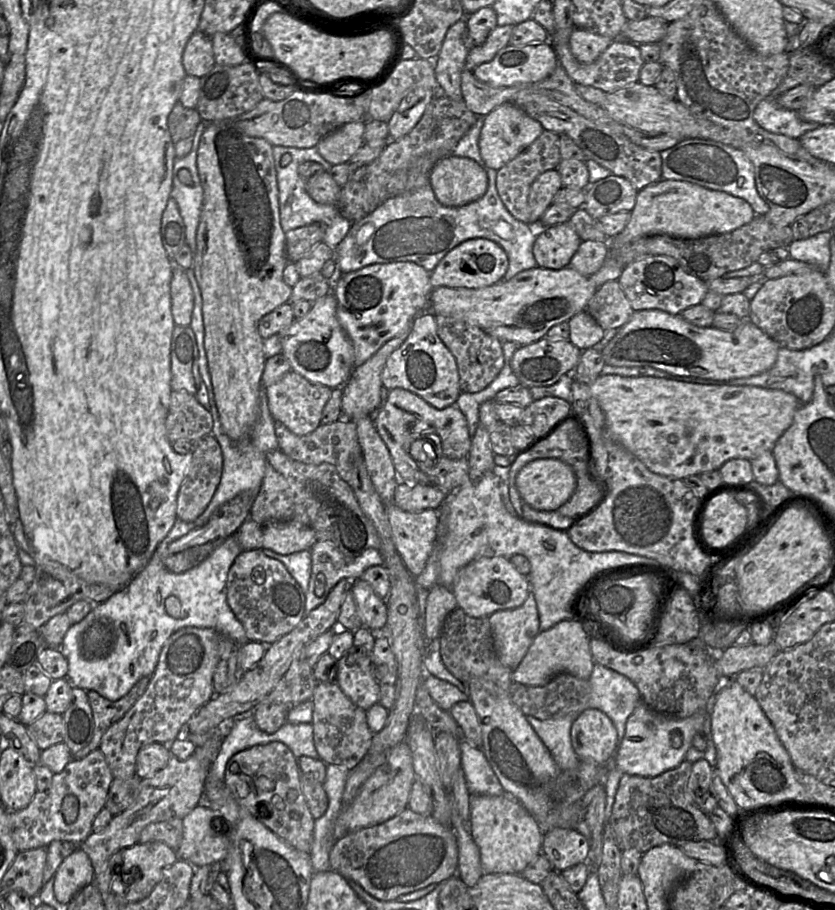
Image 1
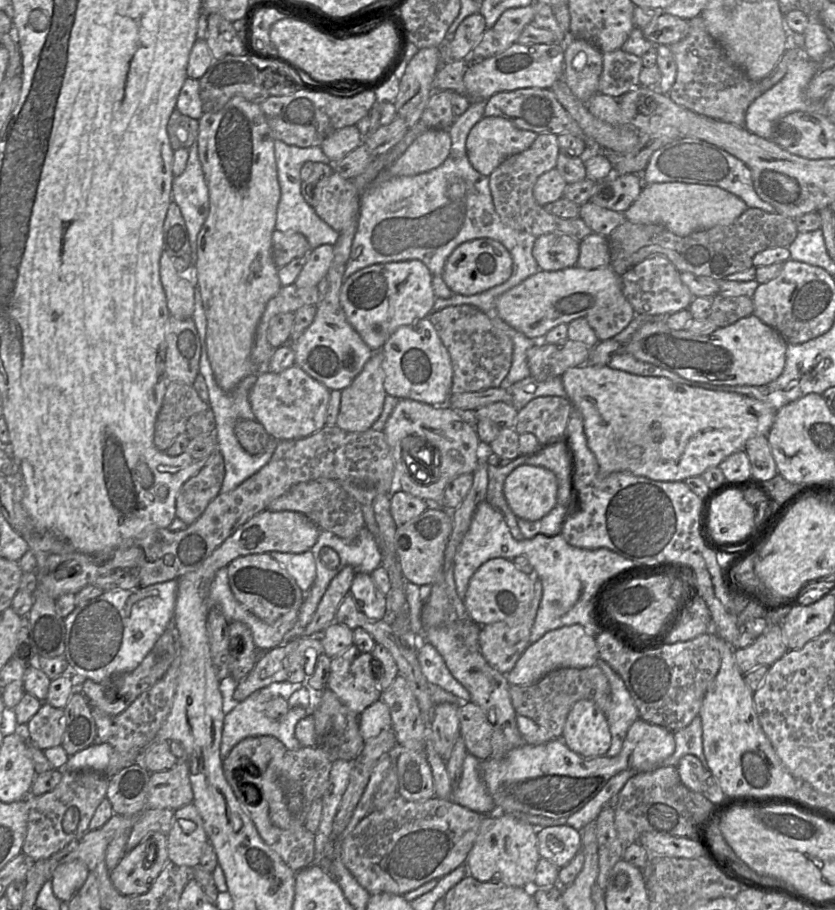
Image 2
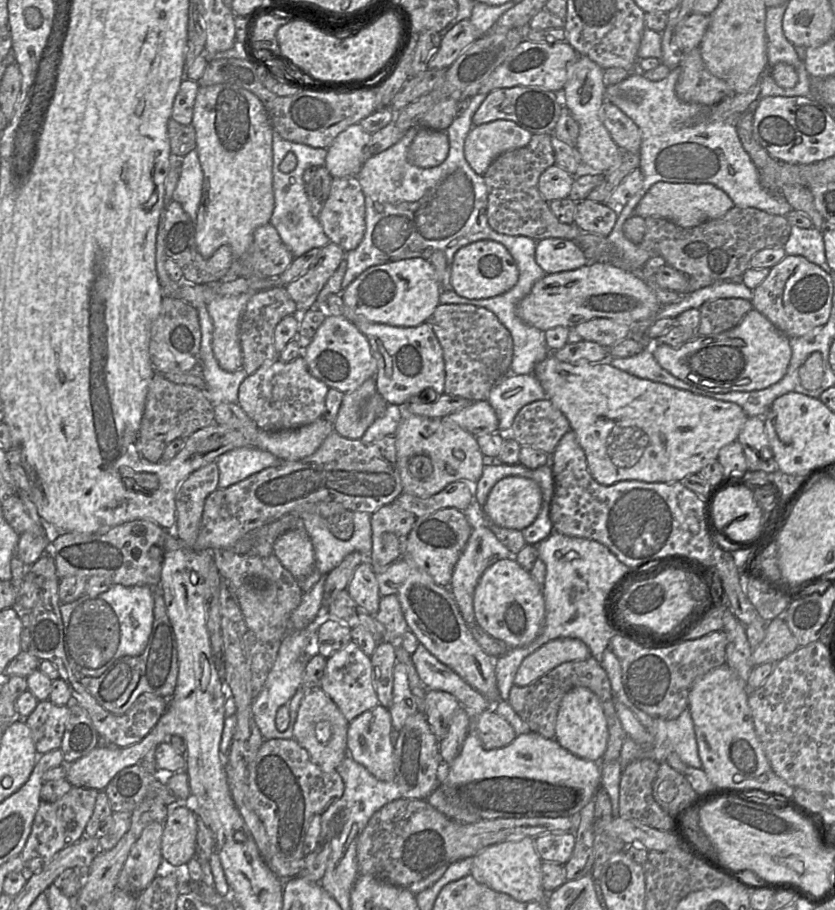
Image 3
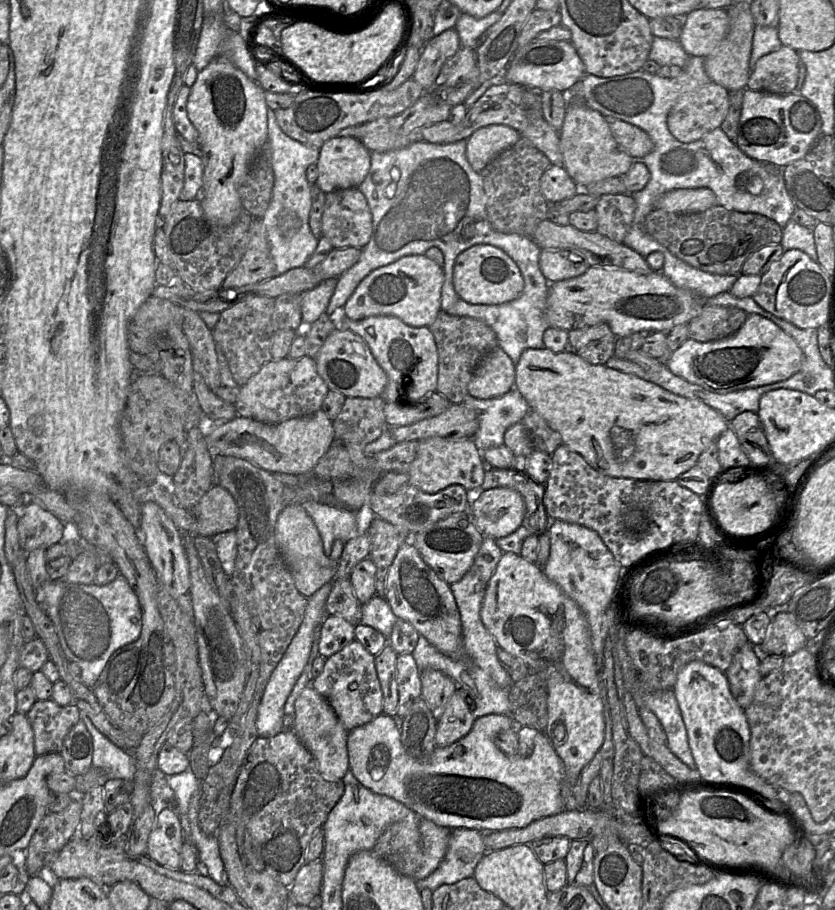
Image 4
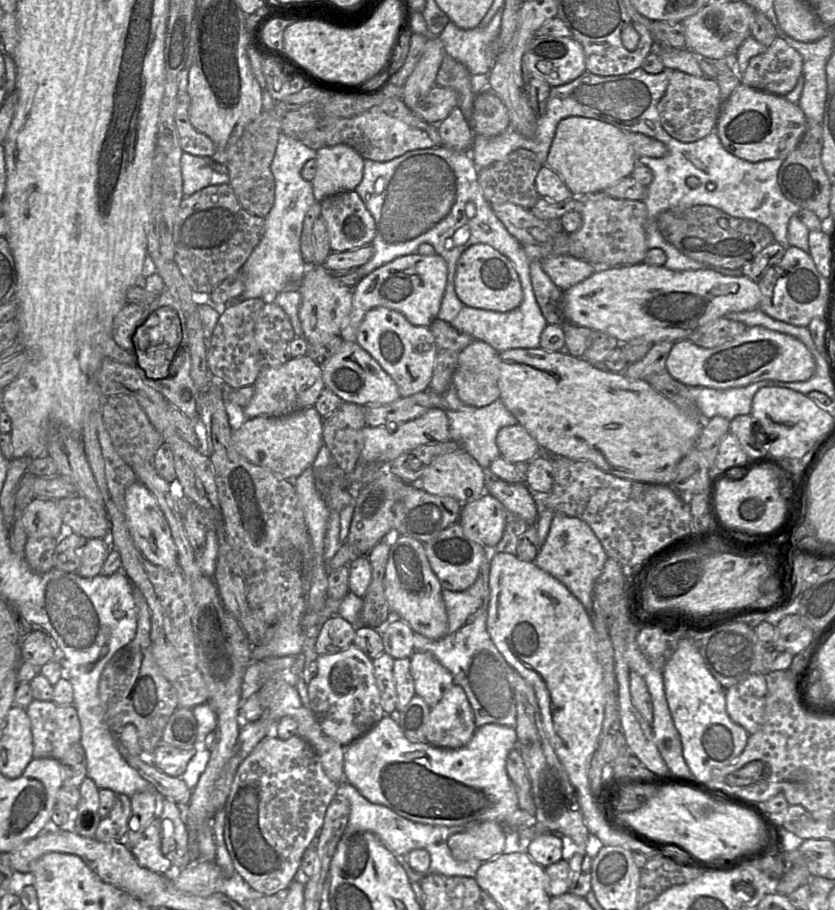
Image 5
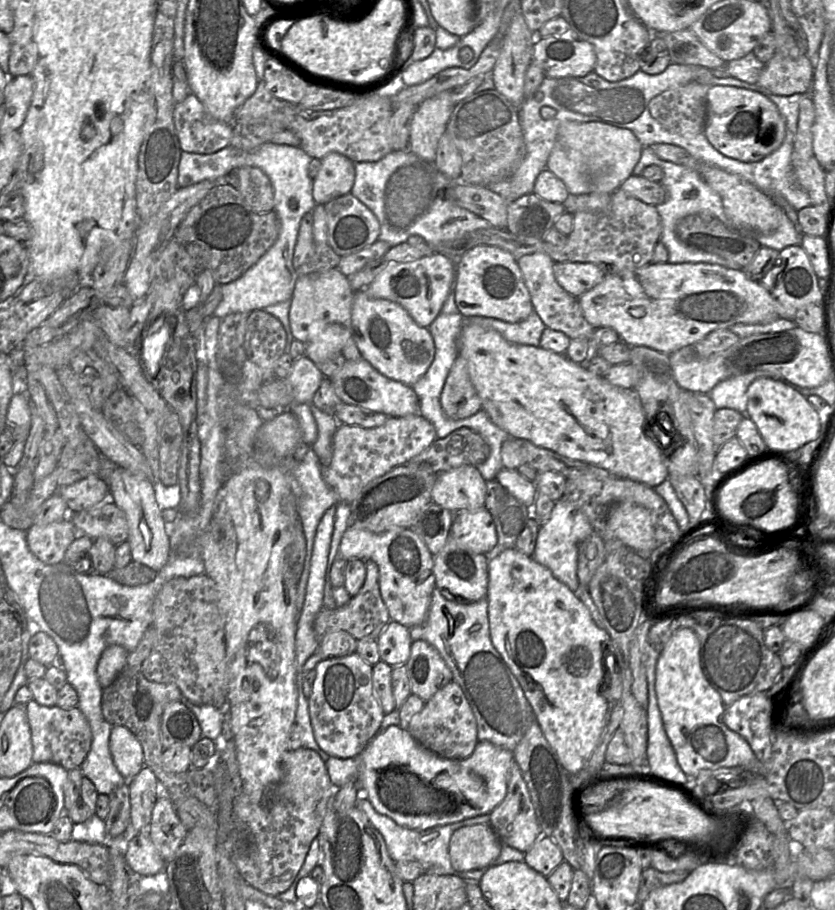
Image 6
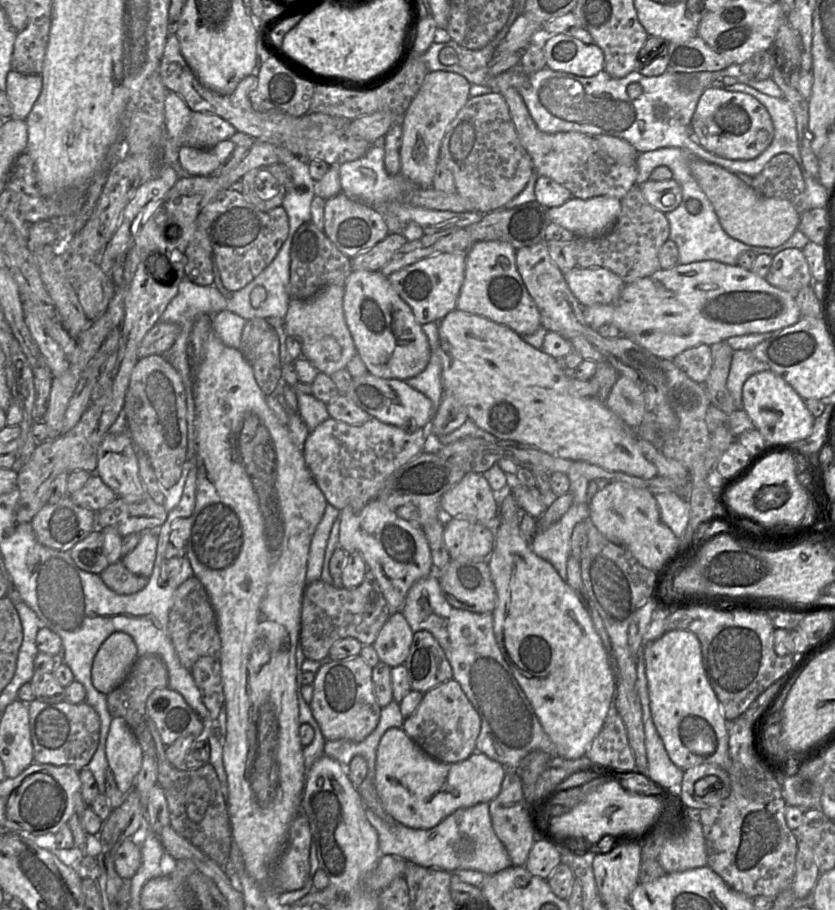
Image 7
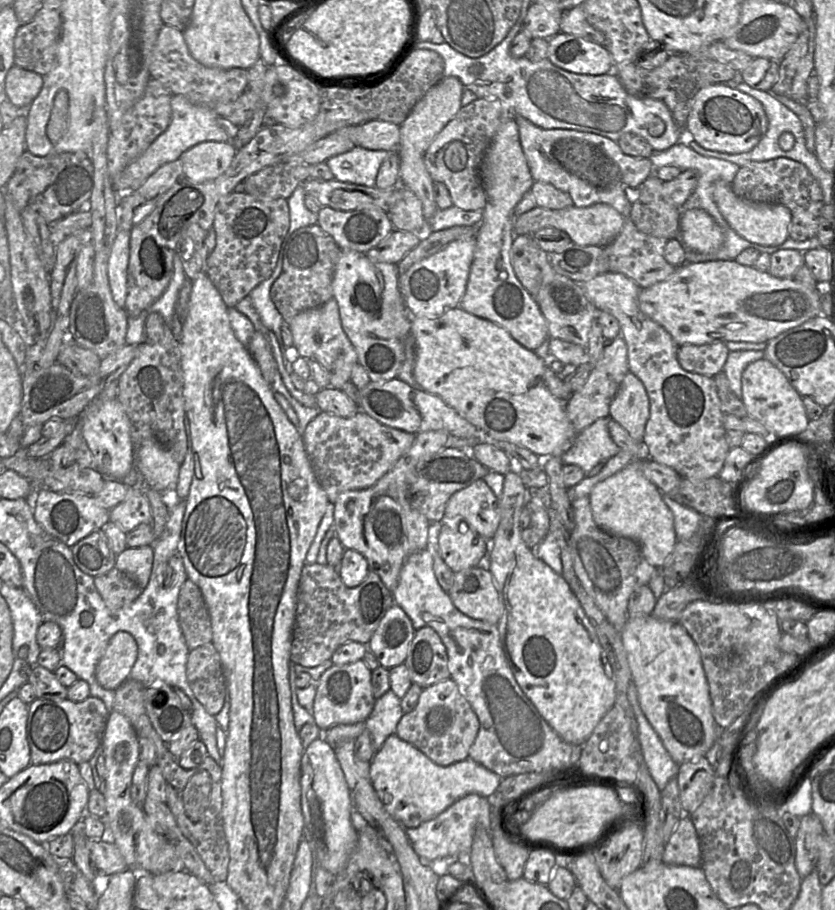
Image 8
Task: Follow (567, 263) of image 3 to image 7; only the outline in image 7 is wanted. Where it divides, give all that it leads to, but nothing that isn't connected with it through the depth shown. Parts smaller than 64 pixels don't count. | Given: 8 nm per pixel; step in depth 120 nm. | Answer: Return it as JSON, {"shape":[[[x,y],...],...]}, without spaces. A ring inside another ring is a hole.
{"shape":[[[575,267],[564,274],[564,279],[583,307],[613,303],[626,284],[617,274],[602,267]]]}

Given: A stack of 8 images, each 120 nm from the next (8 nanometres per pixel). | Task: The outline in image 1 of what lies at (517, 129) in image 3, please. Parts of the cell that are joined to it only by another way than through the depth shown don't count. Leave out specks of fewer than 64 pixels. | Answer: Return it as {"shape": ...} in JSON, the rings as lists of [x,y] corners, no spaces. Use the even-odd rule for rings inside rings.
{"shape":[[[503,103],[484,118],[479,137],[480,155],[488,168],[499,170],[531,145],[543,131],[540,122],[528,116],[515,104]]]}

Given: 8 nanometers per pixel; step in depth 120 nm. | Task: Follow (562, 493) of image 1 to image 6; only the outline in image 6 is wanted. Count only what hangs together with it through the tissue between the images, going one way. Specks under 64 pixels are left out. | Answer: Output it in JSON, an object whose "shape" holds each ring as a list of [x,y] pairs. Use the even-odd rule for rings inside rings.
{"shape":[[[486,507],[460,511],[453,519],[450,537],[477,554],[486,554],[498,543],[496,526]]]}

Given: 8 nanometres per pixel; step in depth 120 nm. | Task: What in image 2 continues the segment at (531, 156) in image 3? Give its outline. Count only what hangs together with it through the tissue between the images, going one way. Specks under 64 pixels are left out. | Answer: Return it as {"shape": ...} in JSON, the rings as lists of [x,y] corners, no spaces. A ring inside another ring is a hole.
{"shape":[[[553,133],[538,134],[528,149],[509,156],[492,172],[489,176],[491,196],[495,211],[505,225],[536,237],[557,232],[581,241],[593,232],[579,216],[564,219],[552,215],[536,202],[533,195],[533,188],[538,177],[556,167],[559,152],[557,135]]]}

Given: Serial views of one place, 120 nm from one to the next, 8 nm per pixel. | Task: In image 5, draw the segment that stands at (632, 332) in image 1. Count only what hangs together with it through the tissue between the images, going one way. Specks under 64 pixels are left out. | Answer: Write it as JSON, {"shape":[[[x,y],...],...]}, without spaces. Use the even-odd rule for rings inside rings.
{"shape":[[[753,326],[715,348],[702,348],[688,339],[676,341],[667,358],[665,370],[688,387],[729,389],[761,380],[807,381],[816,371],[816,362],[808,348],[795,337]]]}

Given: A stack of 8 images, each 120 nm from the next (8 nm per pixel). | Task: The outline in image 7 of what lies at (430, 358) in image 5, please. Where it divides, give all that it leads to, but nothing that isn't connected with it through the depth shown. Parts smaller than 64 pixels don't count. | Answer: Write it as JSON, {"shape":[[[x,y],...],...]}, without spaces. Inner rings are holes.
{"shape":[[[352,271],[344,285],[343,312],[356,352],[367,372],[384,379],[405,380],[429,364],[431,348],[411,308],[400,298],[380,271]]]}

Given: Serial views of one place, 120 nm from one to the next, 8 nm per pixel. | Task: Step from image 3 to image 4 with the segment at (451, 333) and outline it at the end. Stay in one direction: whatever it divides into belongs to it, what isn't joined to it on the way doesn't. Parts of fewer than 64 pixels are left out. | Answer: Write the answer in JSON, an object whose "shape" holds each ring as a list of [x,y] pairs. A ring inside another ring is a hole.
{"shape":[[[440,311],[429,328],[435,337],[439,357],[436,391],[453,404],[462,403],[480,361],[499,346],[497,336],[491,327],[479,319],[451,315],[446,311]]]}

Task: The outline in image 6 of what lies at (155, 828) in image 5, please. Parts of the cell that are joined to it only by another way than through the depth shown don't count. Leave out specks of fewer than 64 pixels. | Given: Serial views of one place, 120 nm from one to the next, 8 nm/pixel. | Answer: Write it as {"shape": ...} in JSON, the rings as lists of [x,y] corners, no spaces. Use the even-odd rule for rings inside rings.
{"shape":[[[140,831],[127,842],[124,858],[132,875],[154,875],[166,867],[147,831]]]}

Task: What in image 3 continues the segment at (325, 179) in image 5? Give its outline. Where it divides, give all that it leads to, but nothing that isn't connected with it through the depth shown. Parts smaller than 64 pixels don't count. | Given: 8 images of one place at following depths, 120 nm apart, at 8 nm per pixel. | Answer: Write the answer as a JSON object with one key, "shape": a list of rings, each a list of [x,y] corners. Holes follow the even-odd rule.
{"shape":[[[360,124],[349,126],[327,148],[324,167],[333,178],[358,177],[363,166],[363,150],[370,134]]]}

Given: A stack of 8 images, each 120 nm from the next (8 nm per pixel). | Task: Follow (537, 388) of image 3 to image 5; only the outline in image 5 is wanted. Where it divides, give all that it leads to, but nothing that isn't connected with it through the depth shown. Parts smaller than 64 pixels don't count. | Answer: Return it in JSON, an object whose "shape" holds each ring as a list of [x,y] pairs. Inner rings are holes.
{"shape":[[[451,383],[448,390],[442,395],[440,407],[445,411],[449,419],[450,439],[457,442],[461,448],[467,451],[484,468],[498,457],[500,452],[496,444],[498,431],[505,426],[518,423],[517,419],[507,410],[501,399],[497,399],[484,407],[474,407],[464,404],[457,395],[456,388]]]}

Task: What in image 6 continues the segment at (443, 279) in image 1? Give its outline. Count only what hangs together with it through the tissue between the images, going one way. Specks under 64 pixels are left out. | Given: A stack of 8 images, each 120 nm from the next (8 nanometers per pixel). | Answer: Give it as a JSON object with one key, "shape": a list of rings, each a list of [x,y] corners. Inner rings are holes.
{"shape":[[[477,245],[464,253],[456,266],[454,297],[459,313],[465,319],[481,316],[517,323],[525,320],[533,311],[517,260],[496,246]]]}

